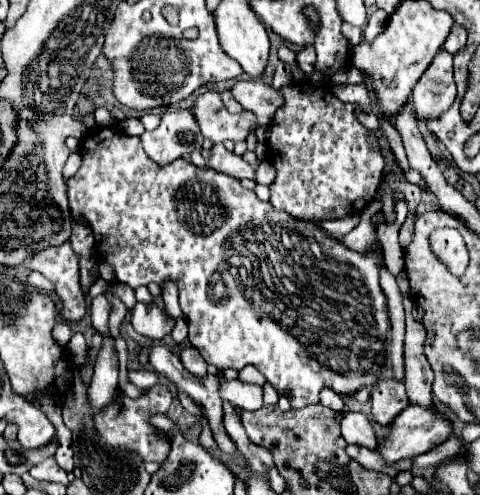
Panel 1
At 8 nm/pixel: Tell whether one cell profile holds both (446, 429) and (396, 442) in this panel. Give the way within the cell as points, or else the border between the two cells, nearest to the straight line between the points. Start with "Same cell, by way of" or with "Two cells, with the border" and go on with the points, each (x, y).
Same cell, by way of (421, 437)

